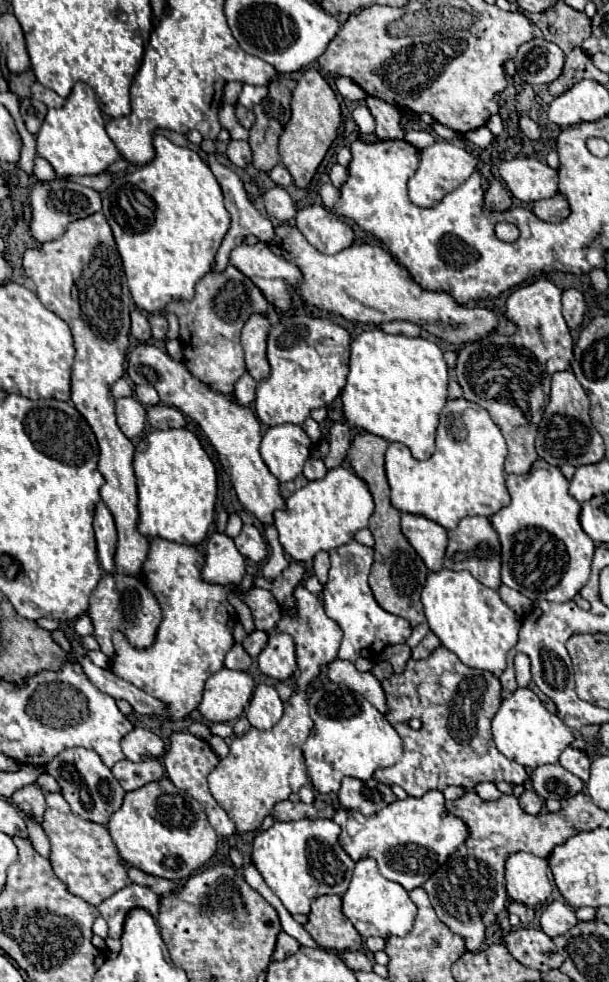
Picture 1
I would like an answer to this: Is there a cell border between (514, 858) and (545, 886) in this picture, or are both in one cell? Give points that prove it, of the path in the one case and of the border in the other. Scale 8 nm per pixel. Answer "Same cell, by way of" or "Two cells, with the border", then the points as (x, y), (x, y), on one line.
Same cell, by way of (537, 889)

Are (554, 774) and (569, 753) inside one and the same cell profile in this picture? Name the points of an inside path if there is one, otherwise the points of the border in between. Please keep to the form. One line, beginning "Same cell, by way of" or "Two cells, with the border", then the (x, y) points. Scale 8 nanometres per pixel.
Two cells, with the border (558, 763), (585, 783)

